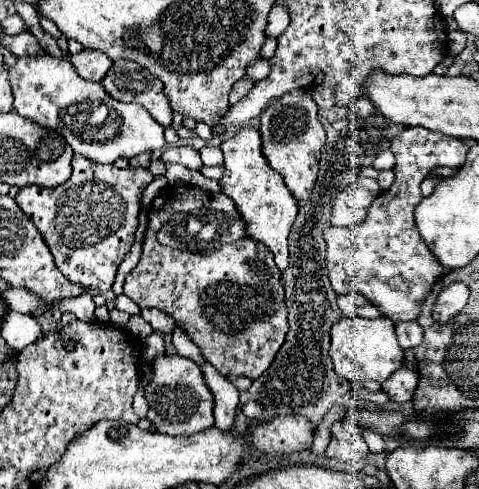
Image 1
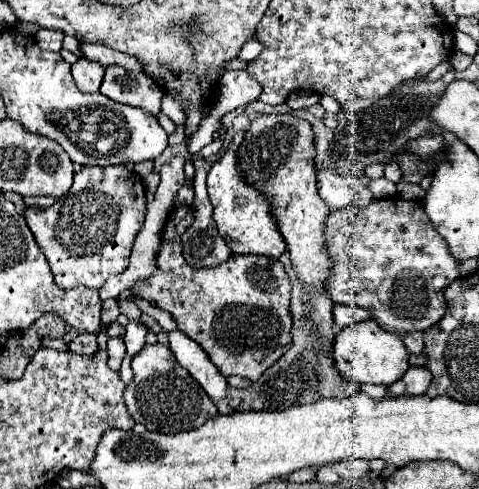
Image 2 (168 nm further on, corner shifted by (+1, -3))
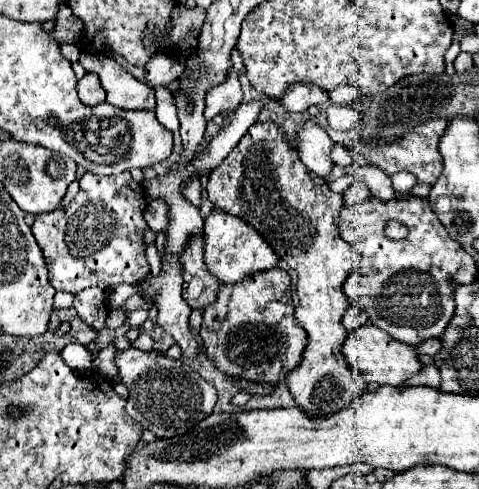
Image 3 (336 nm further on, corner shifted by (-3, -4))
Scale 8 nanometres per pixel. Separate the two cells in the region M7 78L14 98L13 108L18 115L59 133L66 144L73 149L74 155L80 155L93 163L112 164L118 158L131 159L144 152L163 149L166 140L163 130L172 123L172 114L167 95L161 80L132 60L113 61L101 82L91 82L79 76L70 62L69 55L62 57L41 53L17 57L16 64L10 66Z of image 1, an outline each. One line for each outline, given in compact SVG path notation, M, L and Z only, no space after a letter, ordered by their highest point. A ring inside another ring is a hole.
M41 53L17 57L16 64L10 66L7 78L14 98L13 108L18 115L59 133L66 144L73 149L74 155L80 155L93 163L112 164L118 158L131 159L144 152L163 149L164 126L154 120L142 104L125 103L111 98L100 82L91 82L79 76L70 62L69 55L62 57Z
M132 60L113 61L100 84L111 98L120 102L142 104L149 115L164 128L172 123L172 114L161 80Z

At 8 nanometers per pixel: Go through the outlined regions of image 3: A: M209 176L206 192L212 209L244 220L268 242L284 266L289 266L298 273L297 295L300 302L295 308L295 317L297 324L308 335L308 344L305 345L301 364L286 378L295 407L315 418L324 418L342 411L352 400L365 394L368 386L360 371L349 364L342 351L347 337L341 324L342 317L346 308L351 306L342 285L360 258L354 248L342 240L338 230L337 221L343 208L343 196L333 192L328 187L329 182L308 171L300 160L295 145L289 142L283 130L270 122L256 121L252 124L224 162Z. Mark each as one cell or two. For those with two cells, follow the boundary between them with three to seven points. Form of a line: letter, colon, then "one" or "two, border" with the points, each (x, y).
A: one

